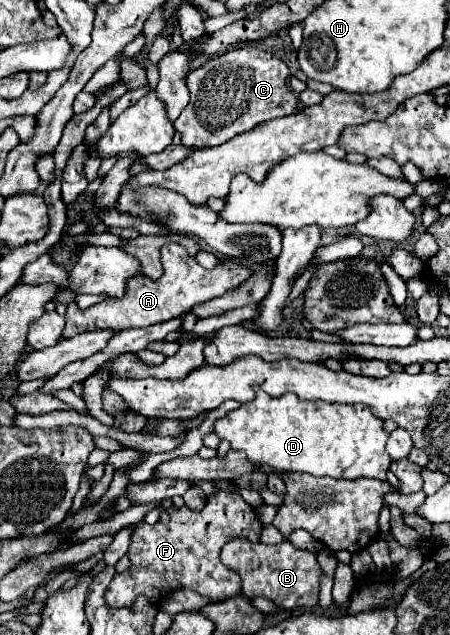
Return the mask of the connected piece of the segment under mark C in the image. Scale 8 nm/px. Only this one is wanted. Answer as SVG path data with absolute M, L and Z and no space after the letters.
M259 48L231 50L191 70L187 76L191 102L175 120L181 144L191 148L219 146L261 122L293 114L297 110L297 96L287 88L289 74L283 58Z

